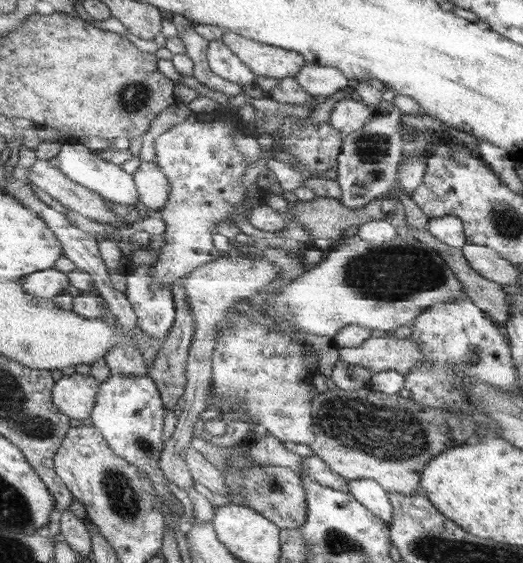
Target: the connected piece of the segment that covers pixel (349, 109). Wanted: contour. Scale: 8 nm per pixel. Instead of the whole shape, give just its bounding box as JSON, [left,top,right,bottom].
[329,98,376,138]

